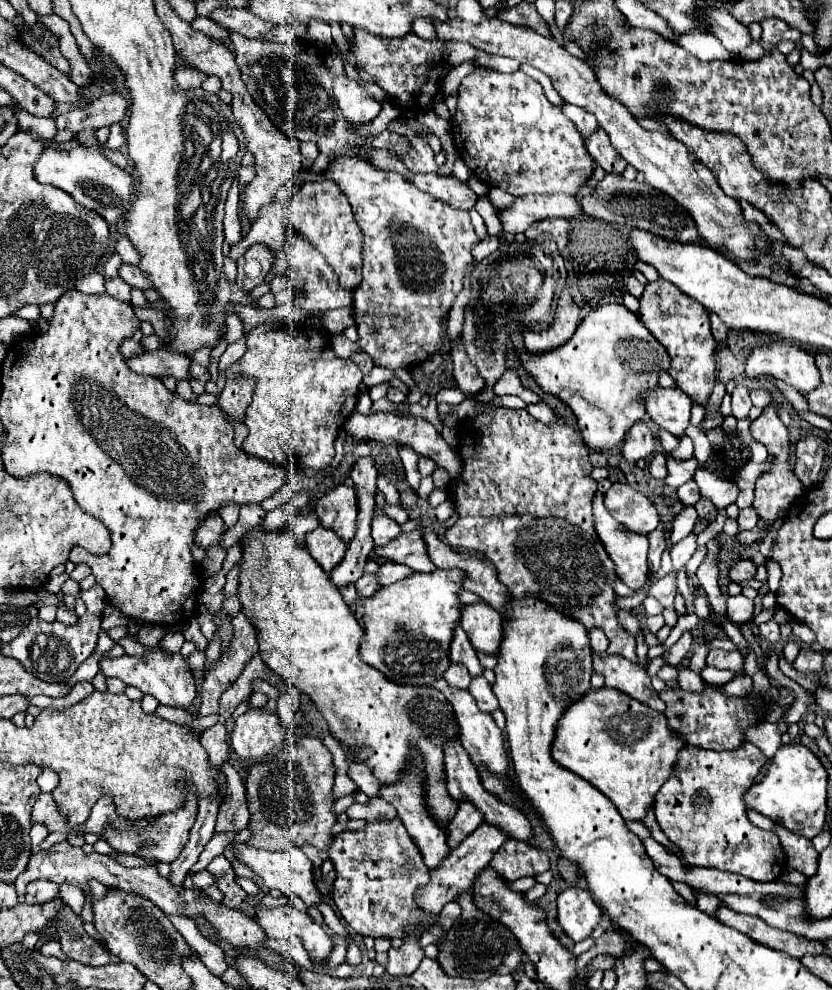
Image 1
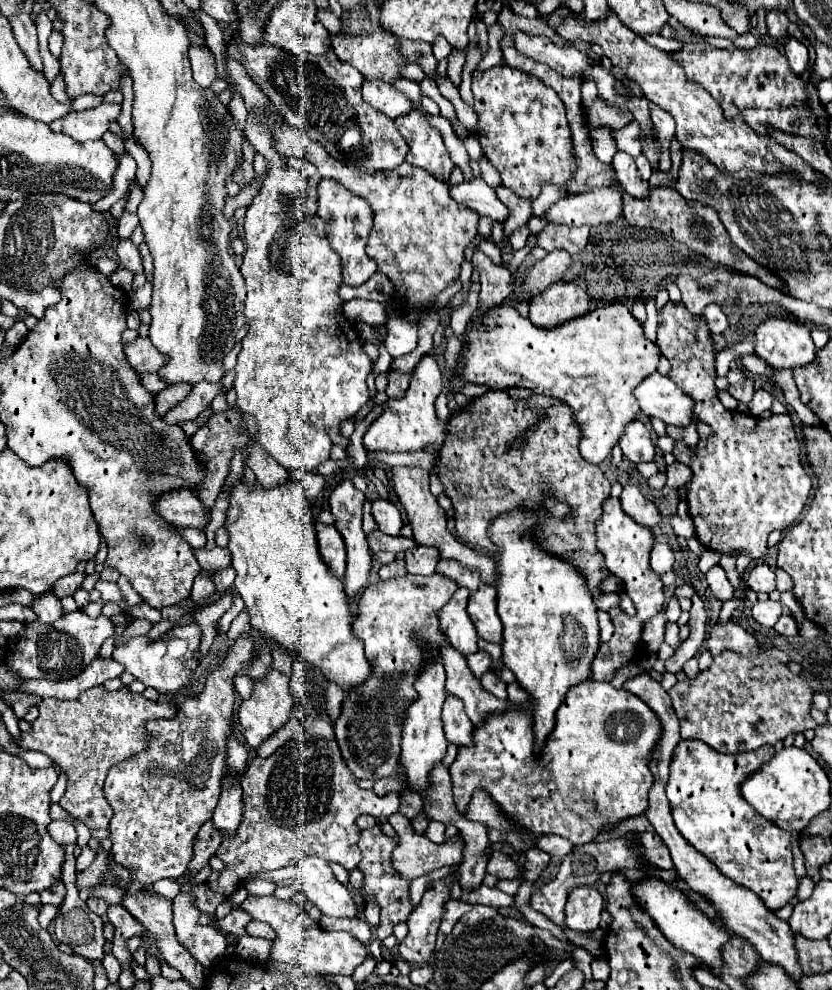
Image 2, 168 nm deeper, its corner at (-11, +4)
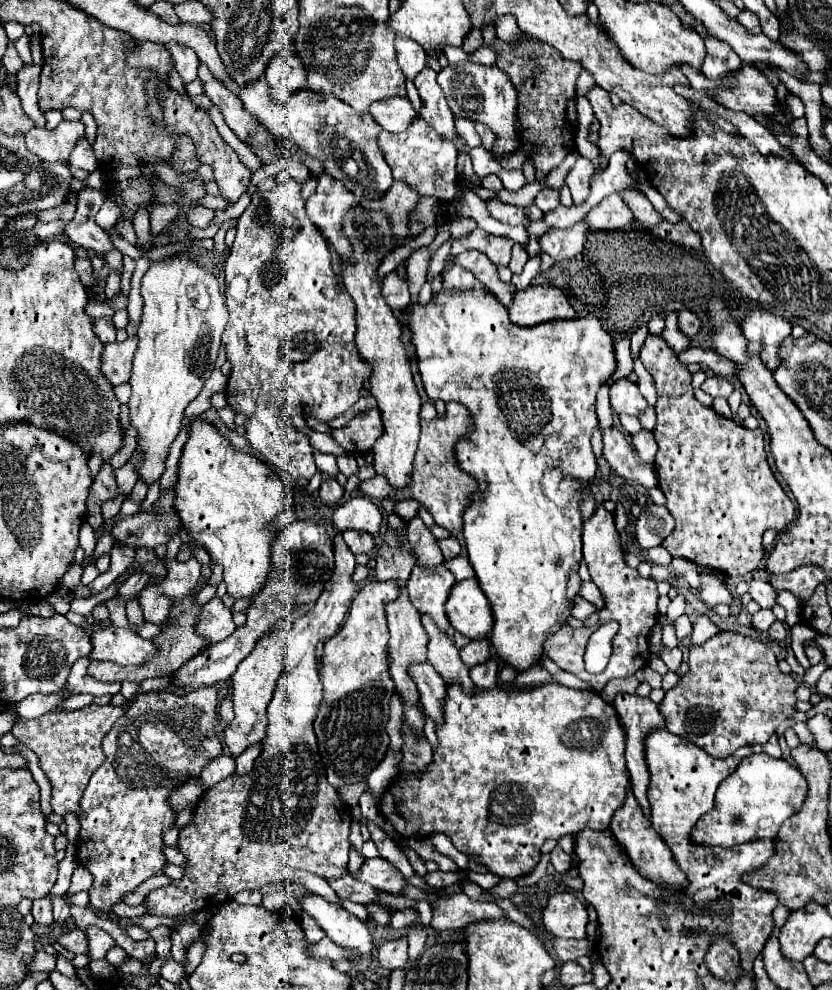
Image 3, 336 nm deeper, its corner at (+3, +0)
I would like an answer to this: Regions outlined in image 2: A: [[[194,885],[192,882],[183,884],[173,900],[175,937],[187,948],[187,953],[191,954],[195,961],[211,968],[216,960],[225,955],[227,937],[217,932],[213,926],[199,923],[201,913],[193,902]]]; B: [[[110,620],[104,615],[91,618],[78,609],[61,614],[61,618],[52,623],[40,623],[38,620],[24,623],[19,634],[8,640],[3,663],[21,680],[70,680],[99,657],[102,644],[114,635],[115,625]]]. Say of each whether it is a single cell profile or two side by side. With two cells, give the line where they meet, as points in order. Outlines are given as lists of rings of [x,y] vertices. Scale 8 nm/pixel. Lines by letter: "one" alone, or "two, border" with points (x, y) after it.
A: one
B: one

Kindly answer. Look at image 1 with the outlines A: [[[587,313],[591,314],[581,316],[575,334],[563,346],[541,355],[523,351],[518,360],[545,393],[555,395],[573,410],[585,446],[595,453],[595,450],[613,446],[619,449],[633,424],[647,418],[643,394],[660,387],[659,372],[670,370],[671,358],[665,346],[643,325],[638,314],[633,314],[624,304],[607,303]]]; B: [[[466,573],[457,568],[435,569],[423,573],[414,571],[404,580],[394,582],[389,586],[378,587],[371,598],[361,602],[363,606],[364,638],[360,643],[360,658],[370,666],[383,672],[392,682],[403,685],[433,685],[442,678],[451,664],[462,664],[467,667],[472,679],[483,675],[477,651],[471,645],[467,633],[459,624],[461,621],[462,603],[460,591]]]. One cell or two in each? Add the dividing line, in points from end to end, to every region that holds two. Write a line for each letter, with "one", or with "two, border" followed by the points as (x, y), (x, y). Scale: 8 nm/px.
A: one
B: two, border (458, 623), (454, 628), (449, 647), (448, 657), (452, 663)

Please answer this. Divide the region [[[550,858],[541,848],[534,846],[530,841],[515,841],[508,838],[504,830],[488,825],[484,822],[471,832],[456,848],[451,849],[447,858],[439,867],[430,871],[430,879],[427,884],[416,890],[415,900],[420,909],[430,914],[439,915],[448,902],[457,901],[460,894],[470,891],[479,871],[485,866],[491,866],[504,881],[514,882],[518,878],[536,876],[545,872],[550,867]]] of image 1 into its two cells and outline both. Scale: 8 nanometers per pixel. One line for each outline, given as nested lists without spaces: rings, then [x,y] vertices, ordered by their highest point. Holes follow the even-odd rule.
[[[484,822],[474,832],[471,832],[456,848],[451,849],[450,854],[440,863],[439,867],[430,871],[429,882],[416,890],[415,900],[420,909],[439,915],[448,902],[457,901],[460,894],[470,891],[479,871],[489,865],[495,851],[499,850],[507,839],[508,834],[504,833],[504,830],[488,825],[488,822]]]
[[[508,838],[495,851],[489,866],[499,873],[504,881],[514,882],[518,878],[536,876],[550,867],[550,858],[541,848],[530,841],[515,841]]]

